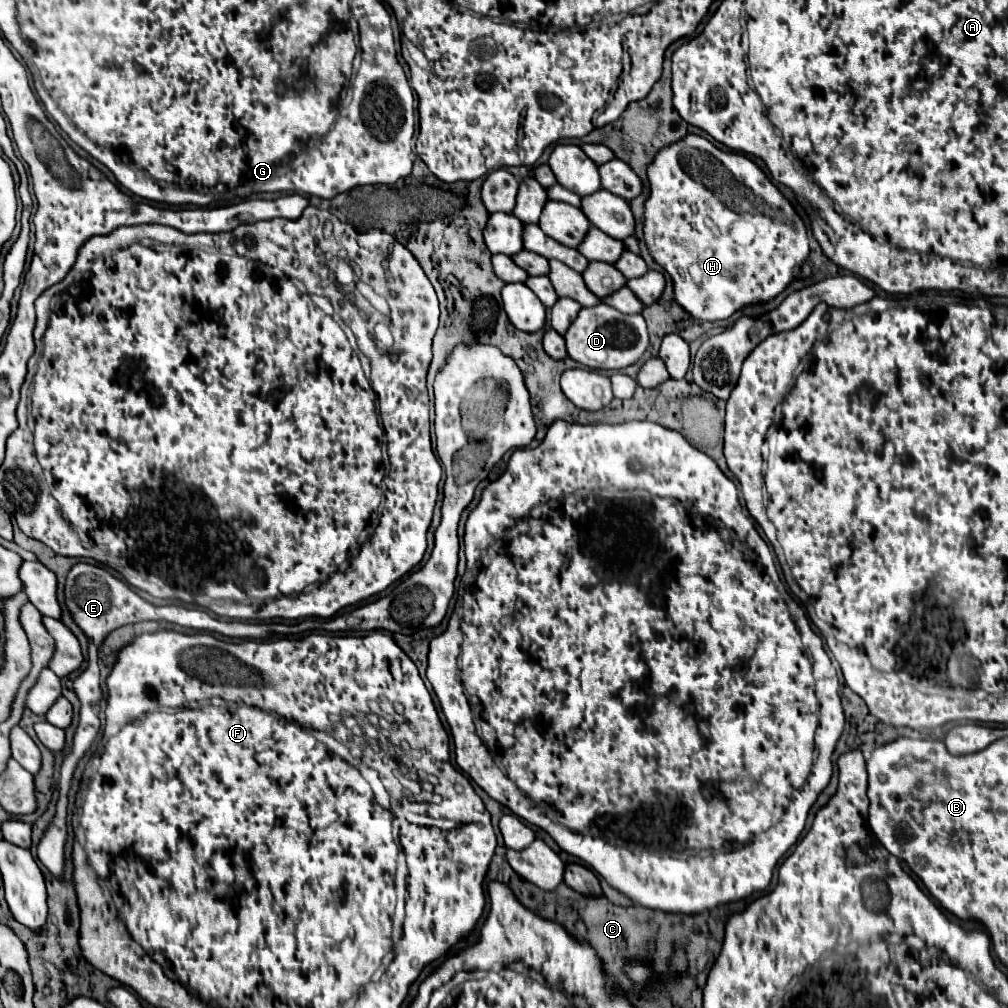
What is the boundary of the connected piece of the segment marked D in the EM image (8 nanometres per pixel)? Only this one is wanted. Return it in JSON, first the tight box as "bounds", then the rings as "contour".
{"bounds":[565,304,649,370],"contour":[[[597,304],[593,308],[581,308],[579,316],[573,320],[565,332],[567,356],[579,364],[599,370],[621,370],[637,362],[649,346],[647,324],[641,314],[621,314],[607,304]]]}

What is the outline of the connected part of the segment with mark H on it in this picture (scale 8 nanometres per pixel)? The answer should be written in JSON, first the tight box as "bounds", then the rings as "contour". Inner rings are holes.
{"bounds":[643,134,809,322],"contour":[[[687,134],[685,138],[681,138],[679,142],[675,144],[669,144],[669,146],[663,146],[653,162],[647,166],[647,180],[649,180],[649,198],[645,200],[645,222],[643,222],[643,236],[645,236],[645,244],[647,244],[647,250],[651,254],[651,258],[663,268],[667,270],[667,274],[671,276],[673,280],[673,300],[675,304],[679,304],[685,312],[691,314],[691,318],[695,320],[703,320],[703,322],[715,322],[715,320],[725,320],[729,318],[731,314],[735,314],[737,310],[743,310],[747,306],[753,306],[753,304],[765,304],[769,300],[773,300],[777,294],[781,294],[793,280],[793,270],[795,268],[801,268],[803,262],[809,258],[809,232],[807,232],[807,226],[805,222],[801,222],[799,214],[795,212],[793,204],[781,194],[781,190],[771,184],[771,180],[763,174],[763,170],[751,162],[745,154],[737,154],[737,152],[723,152],[719,150],[713,142],[709,142],[707,138],[703,136],[697,136],[697,134]],[[737,220],[745,220],[745,222],[753,222],[753,226],[759,226],[757,230],[757,236],[751,244],[747,246],[741,246],[733,240],[731,236],[731,226],[737,222]]]}

